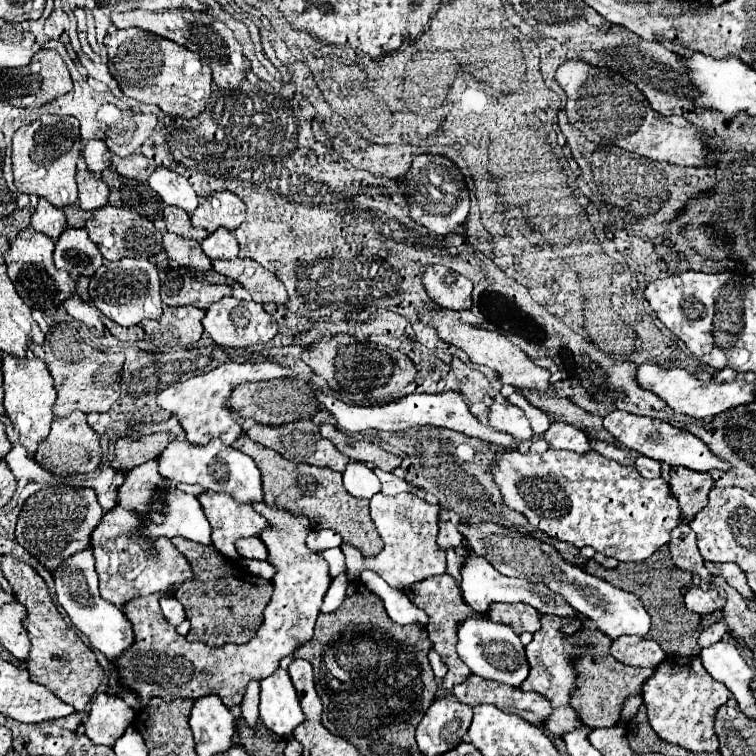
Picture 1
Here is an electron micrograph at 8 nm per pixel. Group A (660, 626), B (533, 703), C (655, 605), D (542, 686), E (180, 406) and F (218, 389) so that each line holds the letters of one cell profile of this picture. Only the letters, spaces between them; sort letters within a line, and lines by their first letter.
A C
B
D
E F

